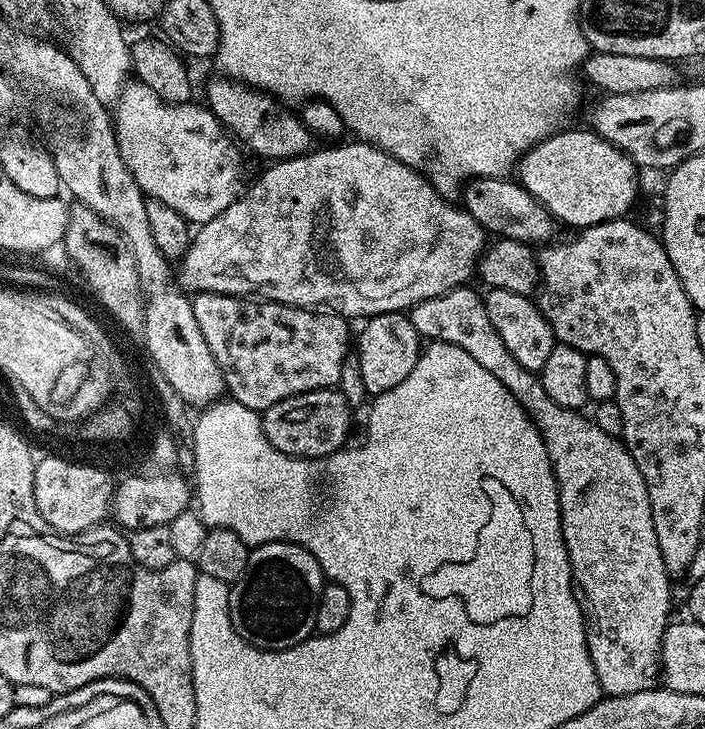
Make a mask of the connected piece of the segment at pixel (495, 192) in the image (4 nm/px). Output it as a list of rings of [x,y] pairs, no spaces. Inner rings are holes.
[[[493,178],[490,180],[474,180],[463,191],[463,211],[469,212],[484,227],[485,233],[505,240],[520,240],[524,244],[544,246],[556,232],[557,221],[548,207],[541,204],[536,197],[524,189],[523,184],[512,178]]]

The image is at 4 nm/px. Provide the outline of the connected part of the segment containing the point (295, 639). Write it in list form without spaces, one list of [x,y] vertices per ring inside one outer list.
[[[285,540],[255,545],[248,553],[245,570],[230,588],[230,618],[234,622],[234,630],[248,643],[265,650],[292,648],[295,644],[301,644],[316,632],[316,598],[325,583],[325,574],[314,554],[302,546]]]

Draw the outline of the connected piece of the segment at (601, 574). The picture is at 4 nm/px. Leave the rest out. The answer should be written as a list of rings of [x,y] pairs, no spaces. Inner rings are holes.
[[[472,286],[452,288],[445,296],[435,296],[429,300],[424,300],[412,307],[410,315],[414,330],[419,332],[421,337],[427,338],[429,341],[445,340],[456,346],[462,346],[462,350],[466,350],[466,354],[470,354],[470,358],[474,358],[474,362],[478,362],[485,370],[490,370],[494,374],[494,378],[498,378],[498,382],[502,382],[502,386],[506,386],[506,390],[510,390],[510,394],[514,394],[516,401],[524,408],[524,413],[534,421],[536,428],[540,431],[540,435],[544,437],[544,445],[552,463],[552,473],[556,475],[556,487],[560,490],[560,529],[562,530],[564,545],[568,551],[568,561],[572,567],[572,583],[582,597],[582,611],[586,617],[586,631],[588,634],[588,649],[590,650],[590,658],[594,662],[594,670],[596,672],[616,672],[616,668],[622,666],[620,664],[620,648],[616,650],[616,644],[618,644],[616,642],[616,636],[620,636],[616,632],[616,630],[620,630],[620,624],[616,624],[616,620],[622,620],[622,622],[624,620],[630,620],[628,626],[626,624],[622,626],[624,630],[628,628],[628,644],[630,644],[628,646],[630,648],[630,656],[628,658],[632,658],[632,640],[642,640],[642,642],[646,640],[650,644],[650,646],[646,646],[648,652],[642,652],[642,654],[646,654],[648,660],[654,662],[654,658],[661,658],[660,651],[664,646],[664,632],[668,629],[670,623],[670,617],[668,617],[668,603],[672,600],[671,594],[668,593],[670,577],[667,570],[664,569],[662,550],[658,550],[658,534],[654,534],[654,518],[650,514],[650,494],[648,493],[648,487],[638,470],[638,466],[634,462],[634,458],[629,454],[628,449],[624,447],[623,443],[617,437],[606,434],[606,430],[599,428],[583,411],[567,408],[566,406],[558,406],[558,402],[554,402],[554,398],[550,398],[550,394],[546,394],[539,375],[526,370],[526,366],[522,366],[522,362],[518,362],[518,358],[514,358],[514,354],[510,354],[510,350],[506,350],[506,342],[502,342],[502,338],[498,338],[498,330],[494,330],[494,322],[490,322],[490,318],[486,314],[484,296],[481,293],[476,293],[472,289]]]

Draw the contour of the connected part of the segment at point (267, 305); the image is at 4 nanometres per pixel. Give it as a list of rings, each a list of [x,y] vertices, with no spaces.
[[[198,292],[191,297],[194,322],[202,330],[210,354],[224,372],[227,395],[250,410],[263,413],[291,396],[313,392],[319,388],[336,388],[343,360],[349,354],[348,324],[345,317],[331,310],[296,308],[292,304],[276,304],[263,298],[223,296],[217,292]]]

